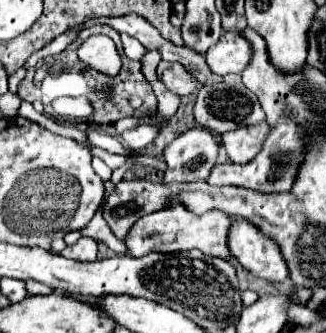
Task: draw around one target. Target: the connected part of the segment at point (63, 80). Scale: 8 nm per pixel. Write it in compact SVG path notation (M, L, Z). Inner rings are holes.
M109 27L109 37L115 41L117 51L121 55L121 63L123 63L121 71L115 77L109 77L109 75L105 75L101 71L85 67L79 61L75 61L75 63L59 63L59 61L55 61L51 65L49 75L43 81L41 101L47 105L47 103L51 103L53 99L57 99L61 95L67 95L67 97L85 95L91 101L91 105L93 105L93 113L89 115L91 123L115 123L117 119L123 119L123 117L131 117L131 115L133 117L145 117L145 115L155 113L157 111L157 99L153 95L151 85L147 83L147 79L141 73L141 63L139 61L131 61L129 57L125 57L125 53L121 49L119 33L113 31L111 27ZM63 67L71 67L71 71L63 73ZM85 73L89 73L89 75L85 75Z

